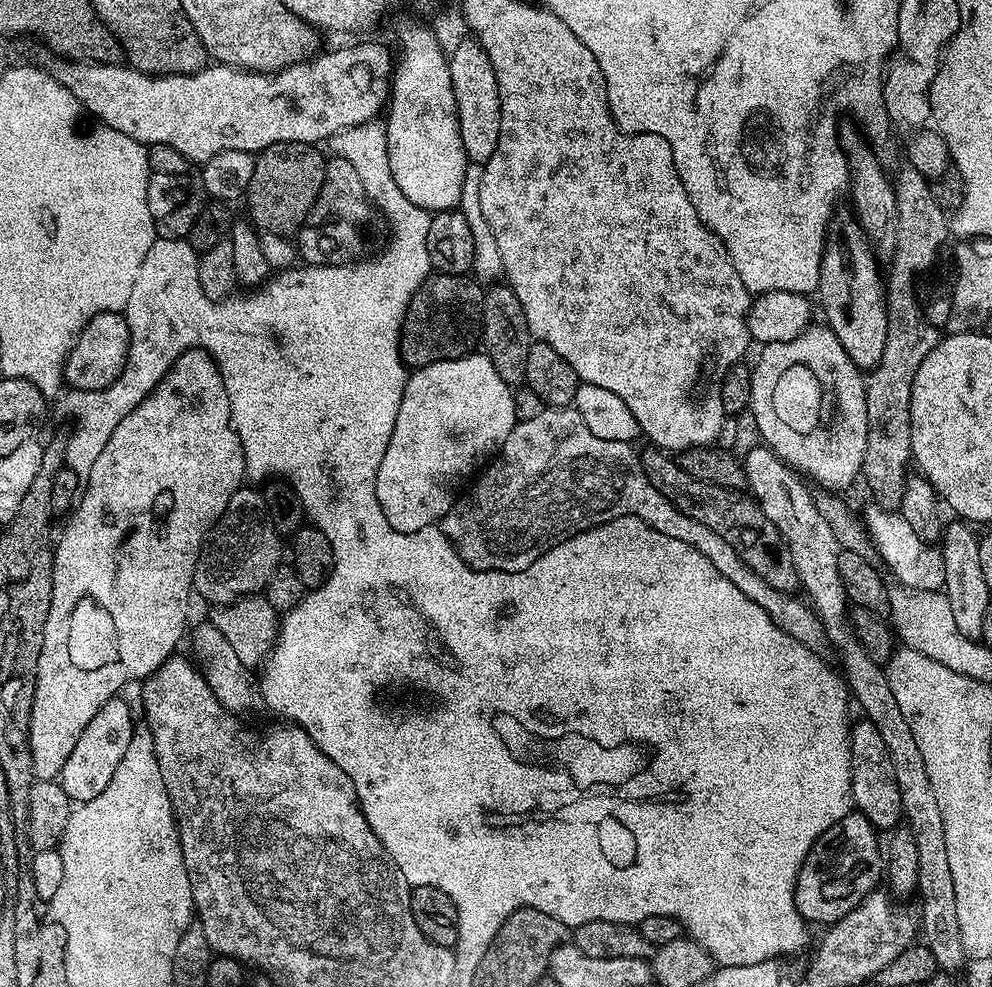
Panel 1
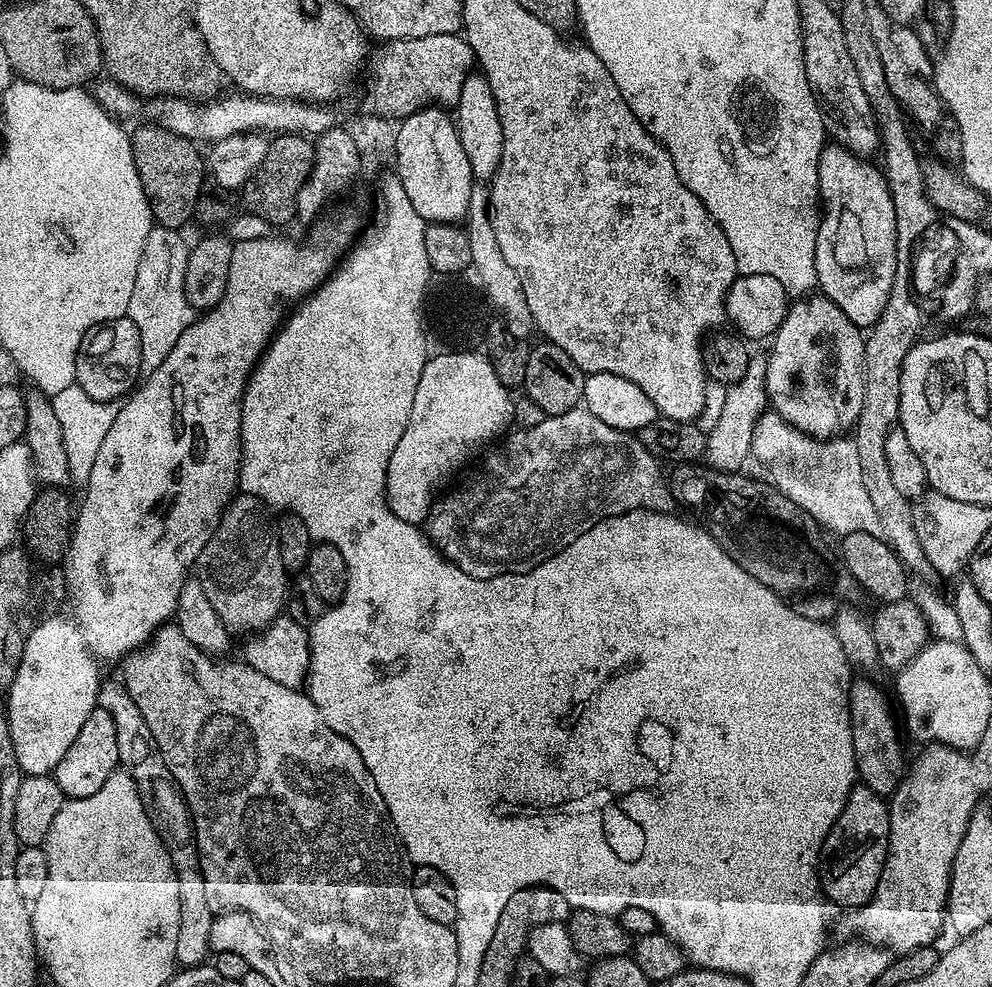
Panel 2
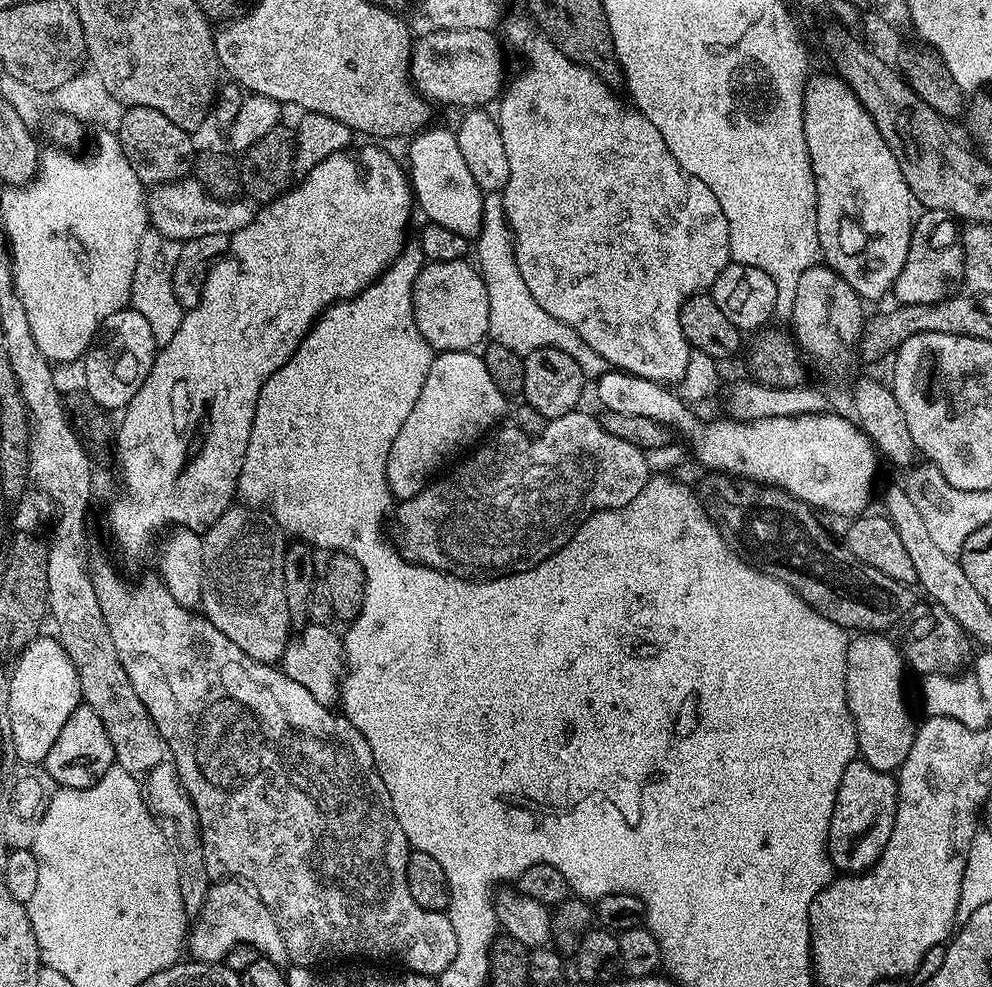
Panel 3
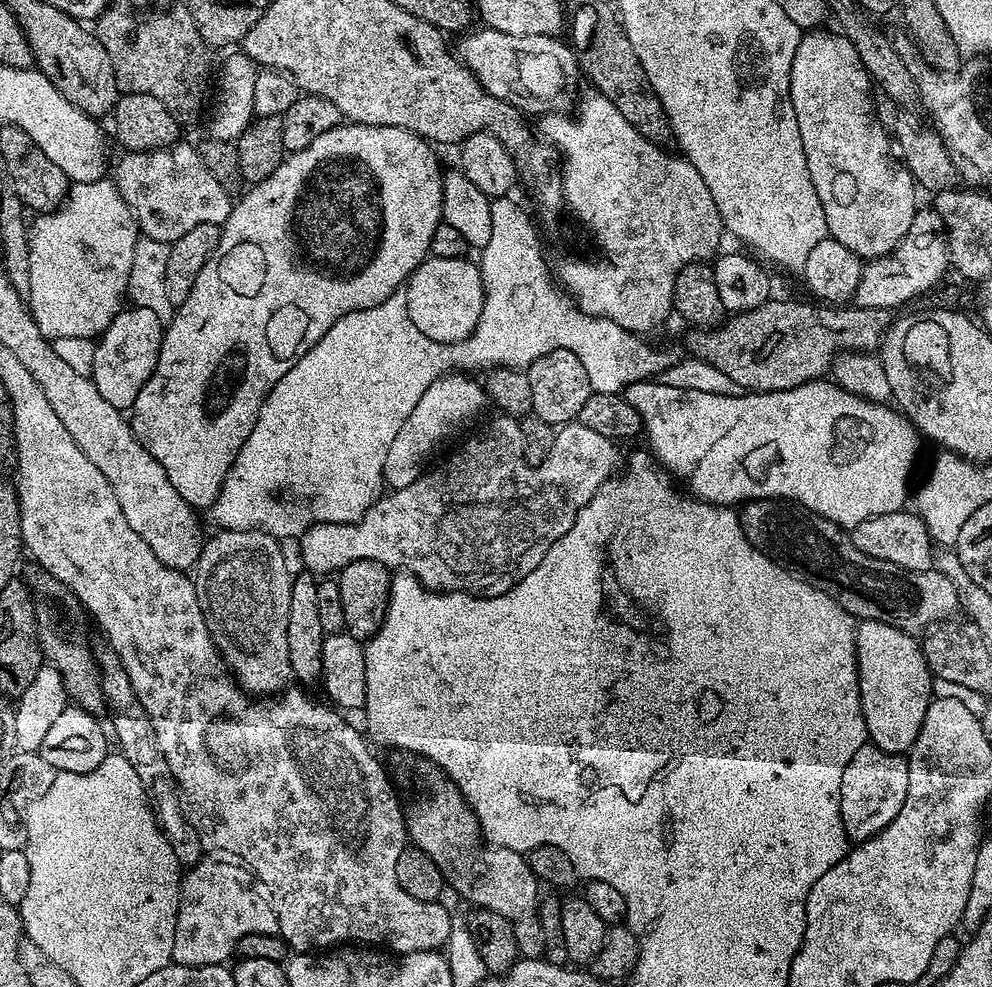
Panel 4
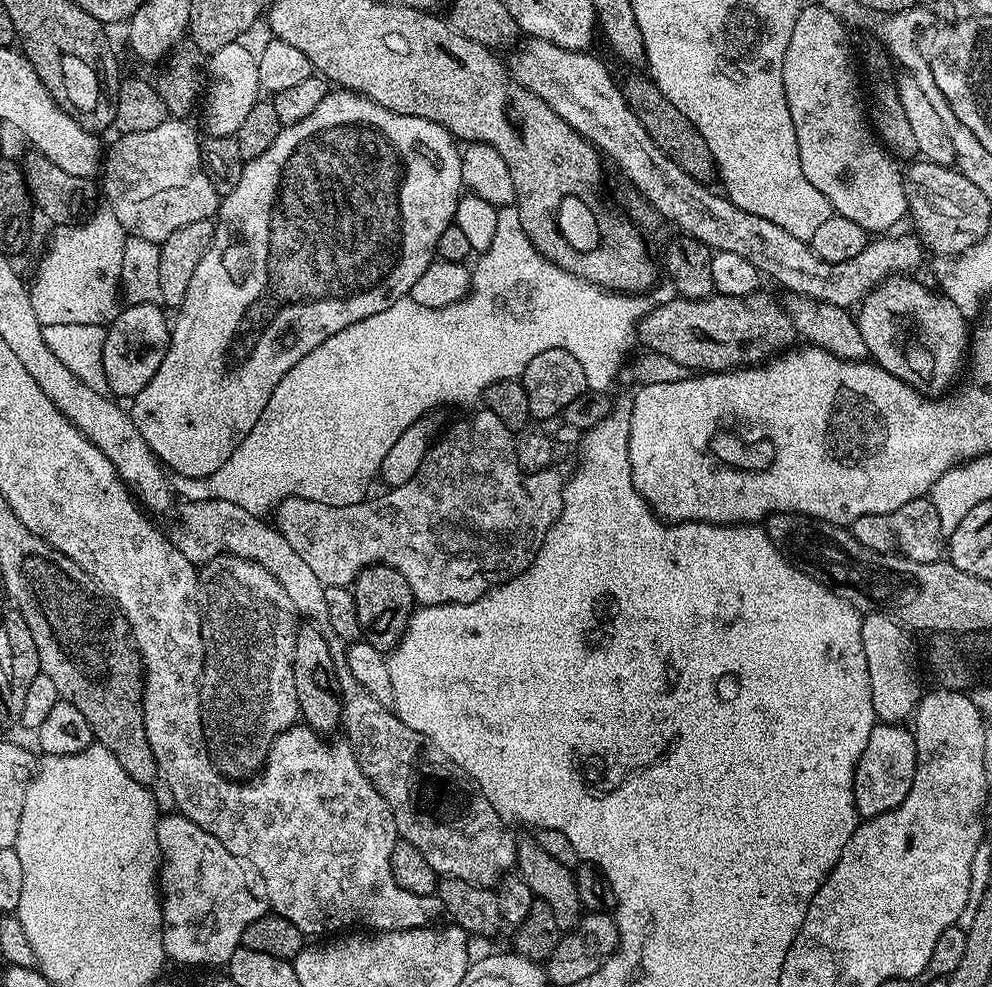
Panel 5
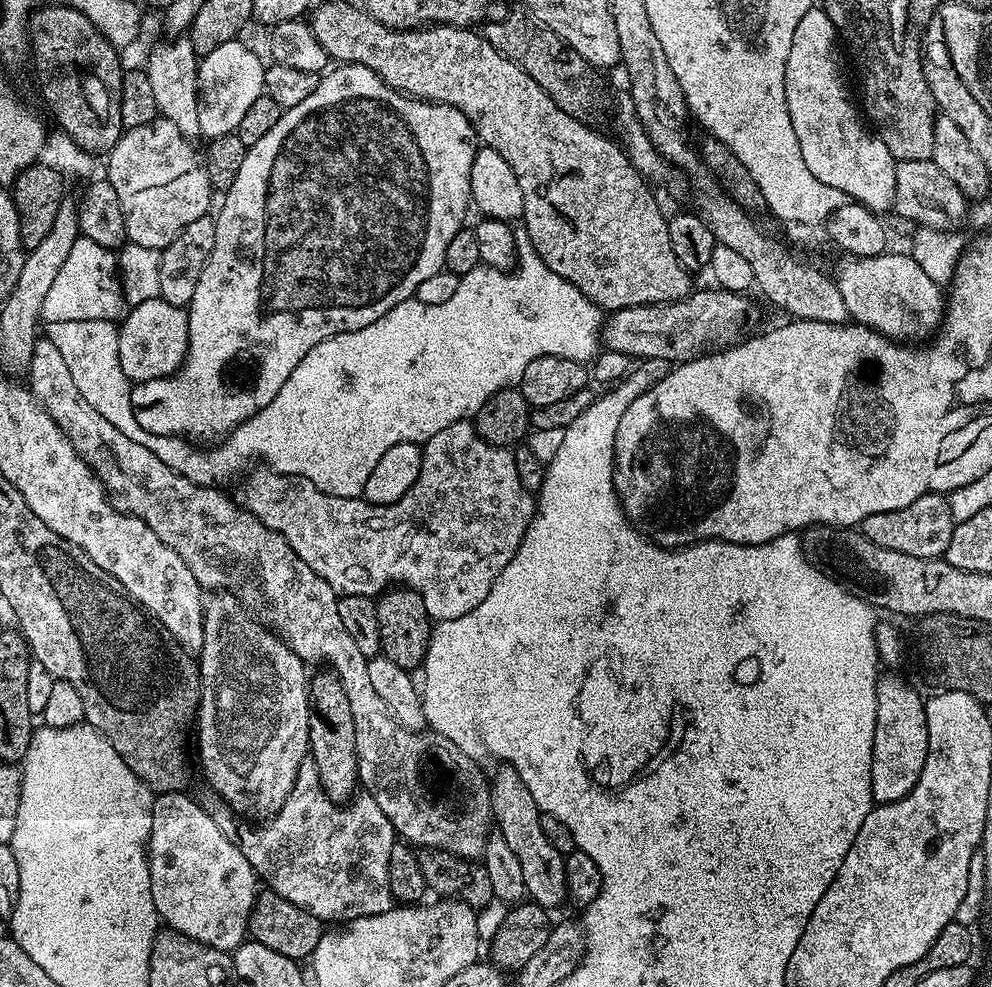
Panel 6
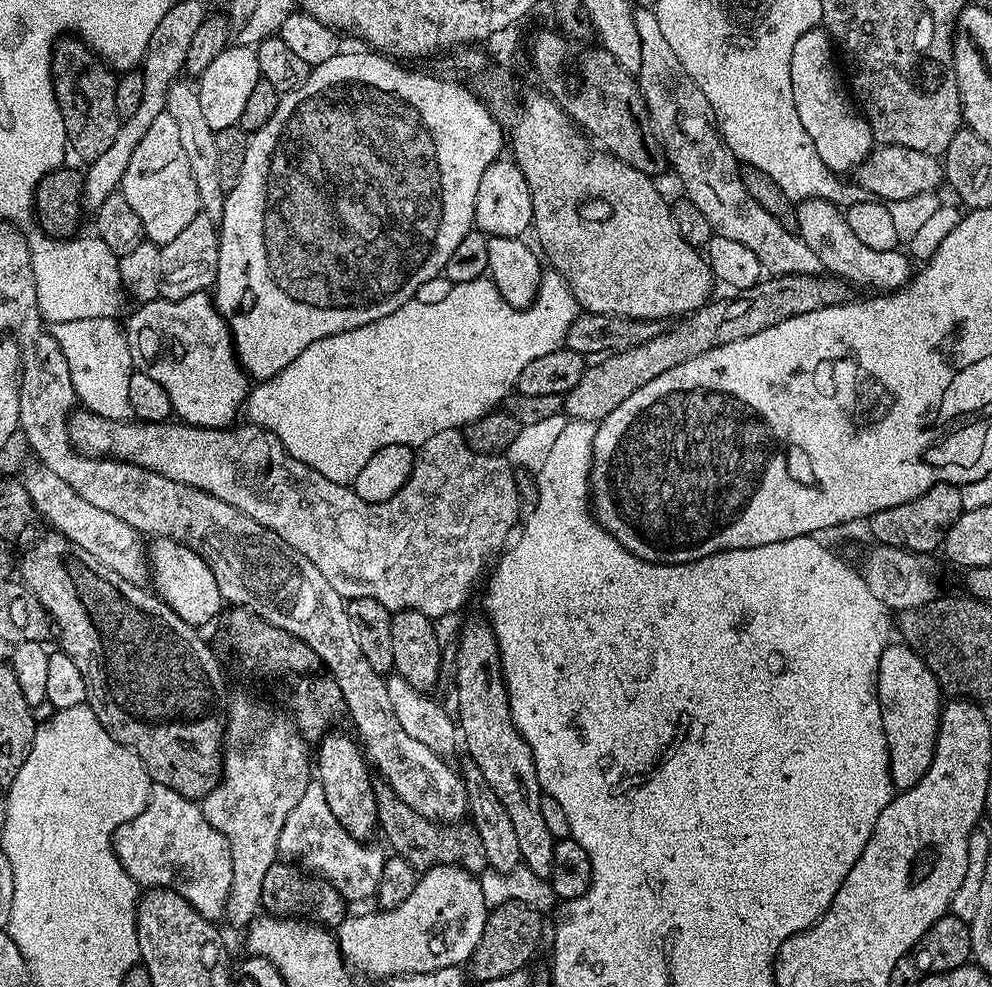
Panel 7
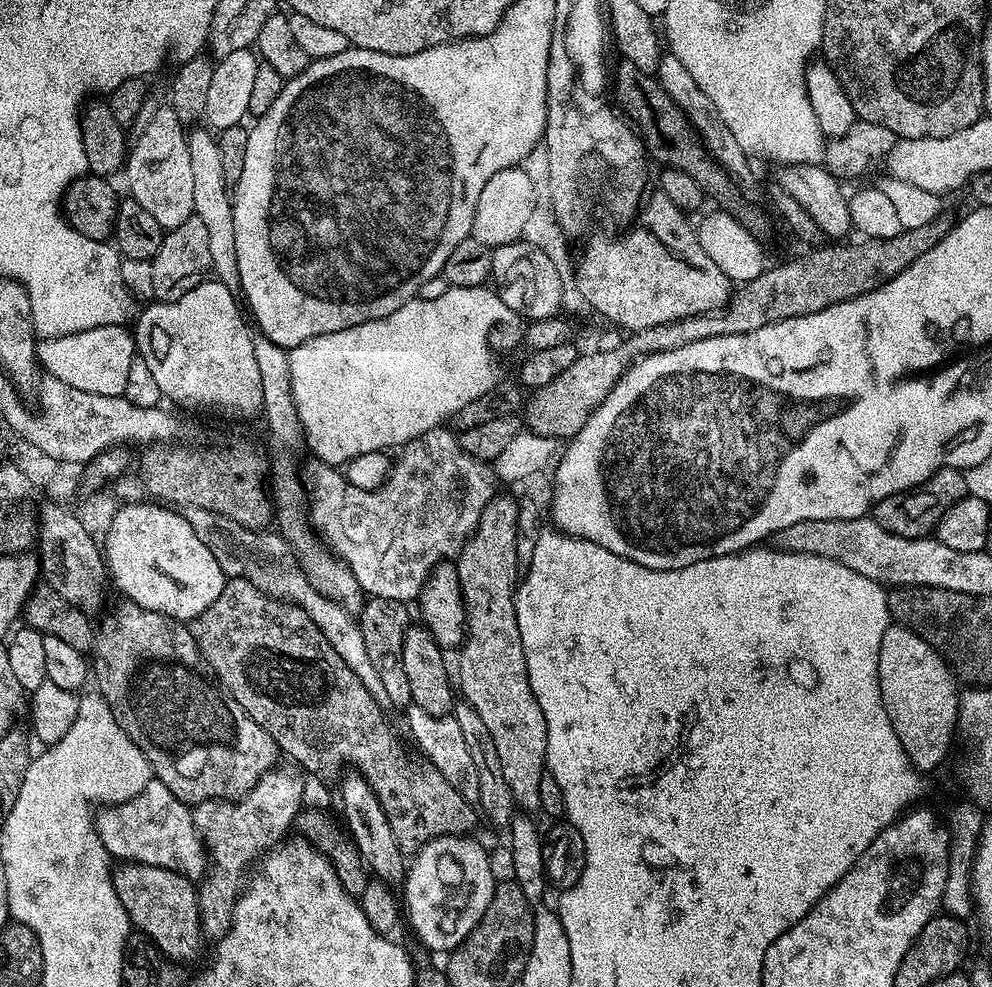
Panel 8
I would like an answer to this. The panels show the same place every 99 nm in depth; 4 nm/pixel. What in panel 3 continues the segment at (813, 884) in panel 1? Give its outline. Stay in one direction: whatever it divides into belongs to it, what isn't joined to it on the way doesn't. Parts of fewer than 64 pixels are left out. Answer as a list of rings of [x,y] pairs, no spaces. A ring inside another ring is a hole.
[[[854,759],[842,774],[836,795],[836,809],[828,831],[828,856],[833,869],[840,874],[859,874],[873,868],[890,842],[896,817],[897,777],[890,772],[874,770],[862,759]]]

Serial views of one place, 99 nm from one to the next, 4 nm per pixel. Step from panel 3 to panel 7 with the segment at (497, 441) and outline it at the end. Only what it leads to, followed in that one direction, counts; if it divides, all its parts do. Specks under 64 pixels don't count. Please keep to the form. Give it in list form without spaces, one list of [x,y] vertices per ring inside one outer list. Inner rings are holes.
[[[76,410],[68,420],[68,437],[72,447],[85,456],[138,464],[174,482],[201,488],[242,510],[242,514],[278,534],[286,546],[294,546],[302,558],[310,558],[310,562],[318,566],[322,578],[326,578],[345,601],[374,598],[392,612],[413,608],[439,618],[447,612],[458,611],[467,602],[472,587],[479,582],[484,567],[488,563],[489,567],[501,555],[514,529],[521,523],[522,505],[513,466],[503,455],[491,456],[470,450],[463,431],[455,428],[442,430],[442,434],[434,434],[434,438],[419,445],[412,472],[402,490],[386,502],[371,504],[362,502],[349,485],[330,482],[330,478],[322,478],[318,470],[288,455],[280,439],[270,430],[251,422],[245,425],[245,428],[193,428],[183,422],[150,424],[111,420],[87,410]]]

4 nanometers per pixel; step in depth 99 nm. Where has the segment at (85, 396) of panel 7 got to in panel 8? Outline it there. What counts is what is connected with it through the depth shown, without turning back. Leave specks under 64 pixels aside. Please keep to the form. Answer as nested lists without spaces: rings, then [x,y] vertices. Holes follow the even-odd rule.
[[[98,326],[100,332],[86,330],[88,336],[84,336],[84,340],[63,340],[61,336],[49,336],[37,343],[36,358],[47,375],[66,382],[66,386],[74,386],[74,390],[86,390],[90,394],[103,396],[123,396],[129,391],[128,371],[132,368],[132,359],[135,361],[138,353],[135,340],[128,344],[133,333],[120,327],[124,326]]]

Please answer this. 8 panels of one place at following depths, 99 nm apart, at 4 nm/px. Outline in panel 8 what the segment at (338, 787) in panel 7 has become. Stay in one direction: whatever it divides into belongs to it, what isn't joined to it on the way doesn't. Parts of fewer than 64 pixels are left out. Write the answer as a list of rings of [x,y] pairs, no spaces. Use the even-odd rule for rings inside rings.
[[[345,771],[339,777],[339,784],[340,812],[344,815],[345,822],[343,825],[359,850],[367,871],[386,884],[403,885],[406,879],[406,854],[400,849],[398,842],[394,842],[394,830],[390,830],[390,822],[386,822],[386,810],[382,810],[382,802],[378,802],[374,790],[361,772]]]

